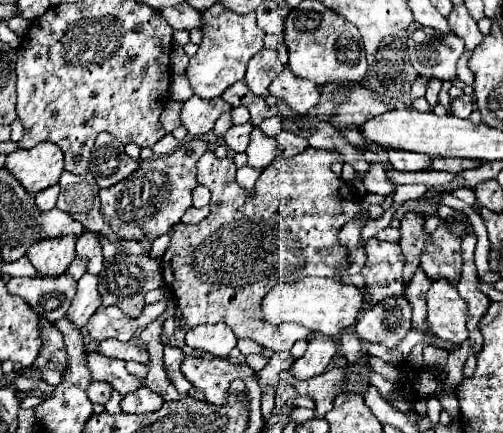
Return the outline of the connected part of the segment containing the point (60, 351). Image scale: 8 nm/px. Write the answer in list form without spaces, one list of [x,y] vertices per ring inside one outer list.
[[[41,325],[43,329],[43,349],[41,355],[35,359],[31,367],[39,371],[41,379],[45,379],[49,385],[59,385],[63,377],[63,369],[67,365],[67,351],[63,347],[63,335],[53,325]]]

